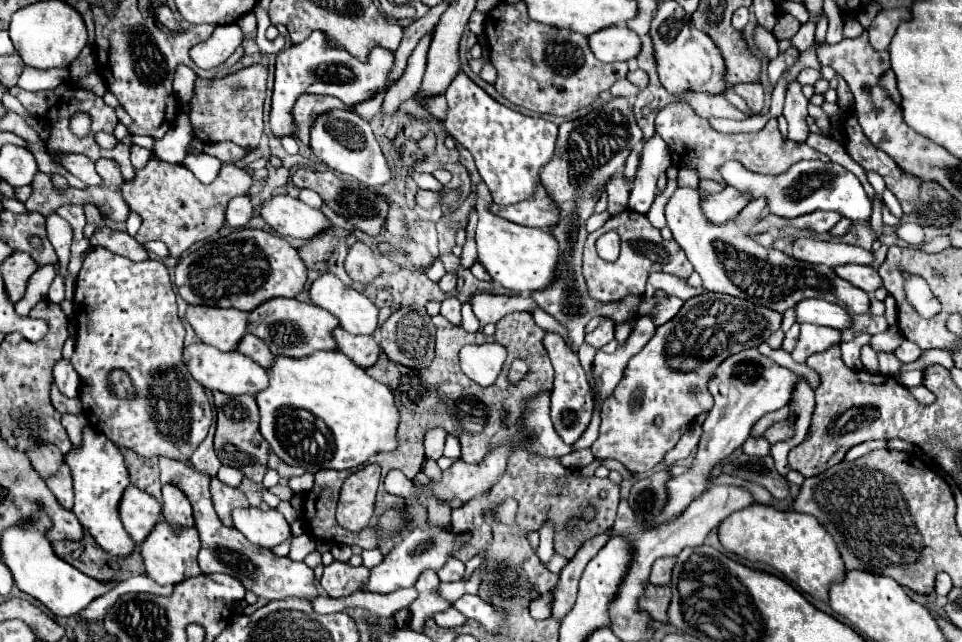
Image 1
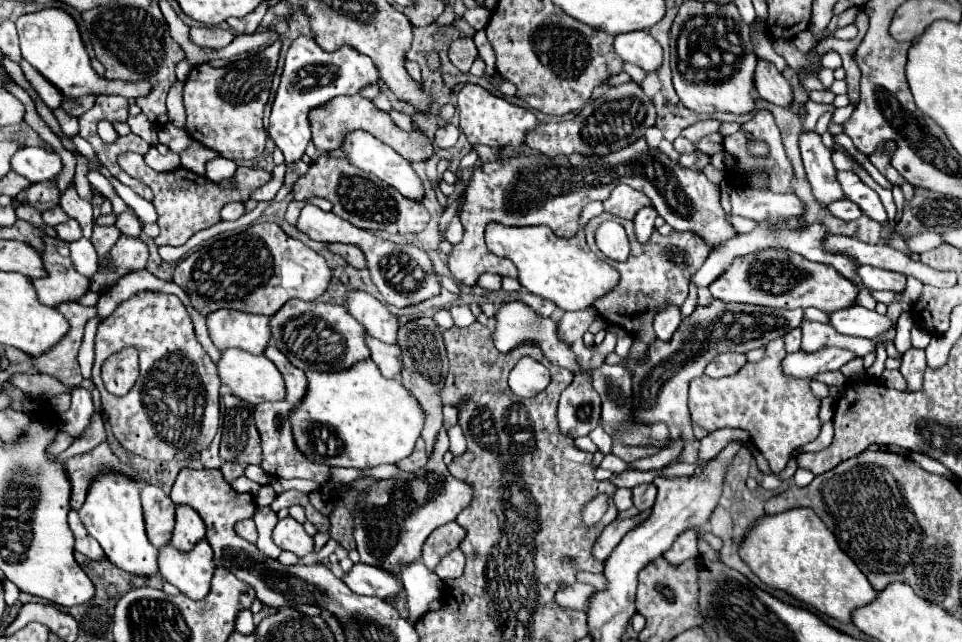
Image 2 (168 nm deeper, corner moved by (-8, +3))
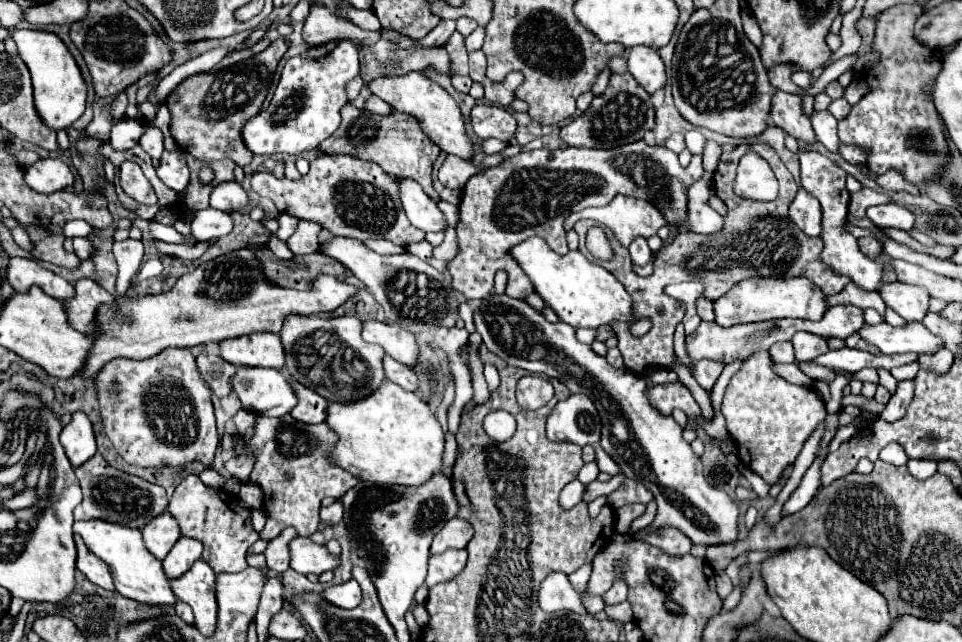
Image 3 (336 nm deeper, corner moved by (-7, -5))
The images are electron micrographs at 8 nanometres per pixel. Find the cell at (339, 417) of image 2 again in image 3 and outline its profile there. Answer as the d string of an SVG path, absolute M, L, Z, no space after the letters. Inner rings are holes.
M385 381L379 393L371 393L371 397L357 401L355 405L329 403L329 417L325 423L339 433L339 441L331 451L331 461L335 461L339 467L353 473L355 477L361 477L363 481L419 487L427 483L433 475L441 473L445 435L439 421L435 419L435 411L417 393L403 391L391 381Z

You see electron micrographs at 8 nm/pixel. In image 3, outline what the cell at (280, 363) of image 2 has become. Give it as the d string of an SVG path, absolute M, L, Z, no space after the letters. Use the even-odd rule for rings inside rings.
M299 383L291 385L299 393L299 405L291 411L291 415L301 423L323 423L327 419L327 401Z

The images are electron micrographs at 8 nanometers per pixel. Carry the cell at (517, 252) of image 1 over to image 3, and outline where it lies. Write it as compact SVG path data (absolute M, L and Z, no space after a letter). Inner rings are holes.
M531 237L513 249L513 257L529 275L545 303L571 327L597 329L613 321L633 321L633 301L625 287L607 269L587 261L579 251L557 255L541 237Z

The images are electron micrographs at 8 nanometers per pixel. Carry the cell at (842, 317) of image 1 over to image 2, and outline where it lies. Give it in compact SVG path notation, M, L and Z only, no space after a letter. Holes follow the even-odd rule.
M852 305L848 309L838 309L828 313L828 323L844 335L856 335L874 339L878 333L886 331L892 323L886 315L878 315L876 311L864 309L860 305Z

